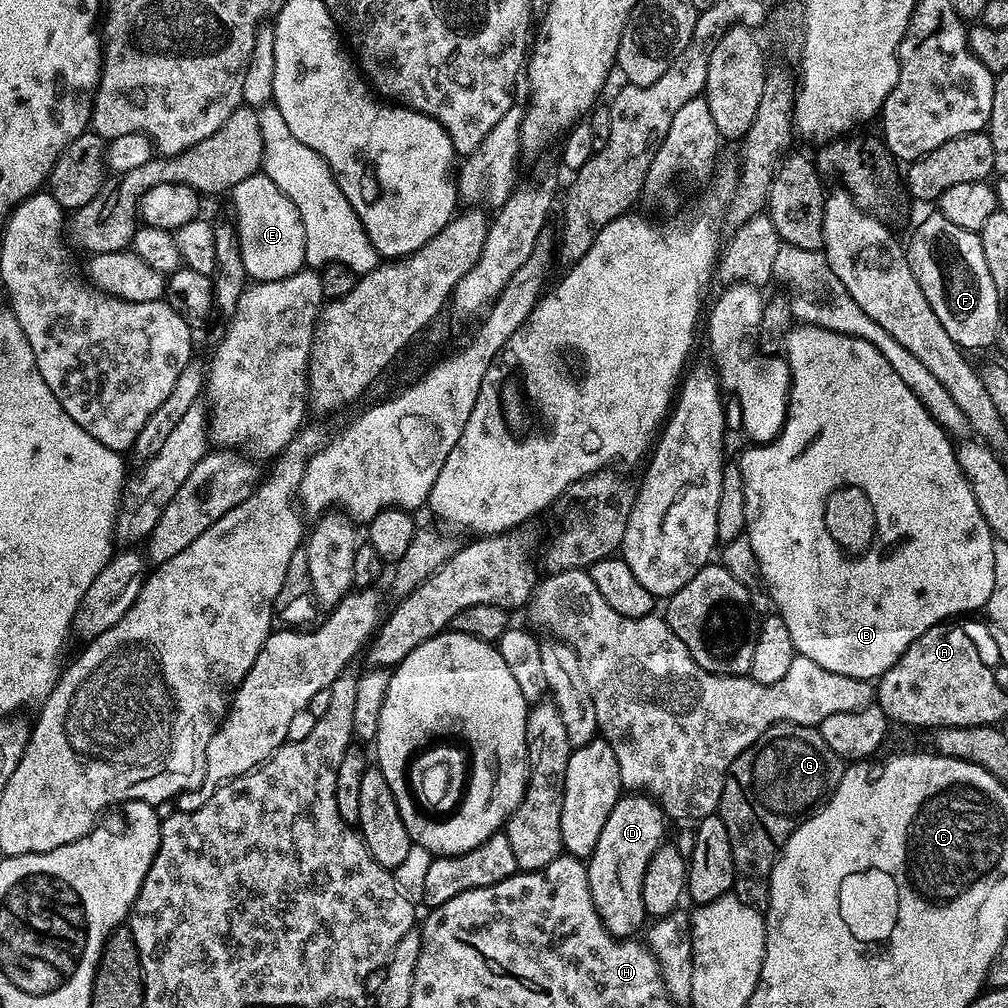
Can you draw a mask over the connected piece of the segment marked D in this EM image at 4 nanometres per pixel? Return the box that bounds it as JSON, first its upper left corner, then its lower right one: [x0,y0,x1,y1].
[587,794,666,938]

